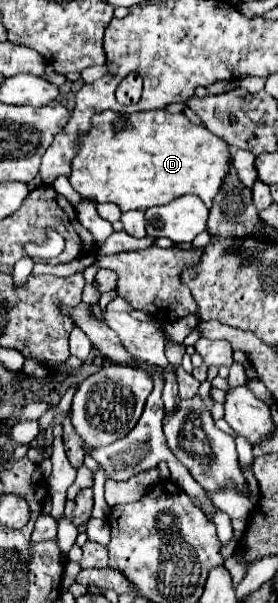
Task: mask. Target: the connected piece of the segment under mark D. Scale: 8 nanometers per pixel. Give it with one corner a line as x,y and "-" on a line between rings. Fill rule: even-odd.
104,110
102,114
94,114
92,130
82,138
82,148
72,160
70,184
84,198
92,198
96,202
114,202
122,212
168,204
184,194
194,194
202,198
206,208
212,208
212,200
222,188
232,164
234,158
230,154
228,142
206,130
206,126
192,124
182,112
172,114
168,110
150,110
120,114
114,110

